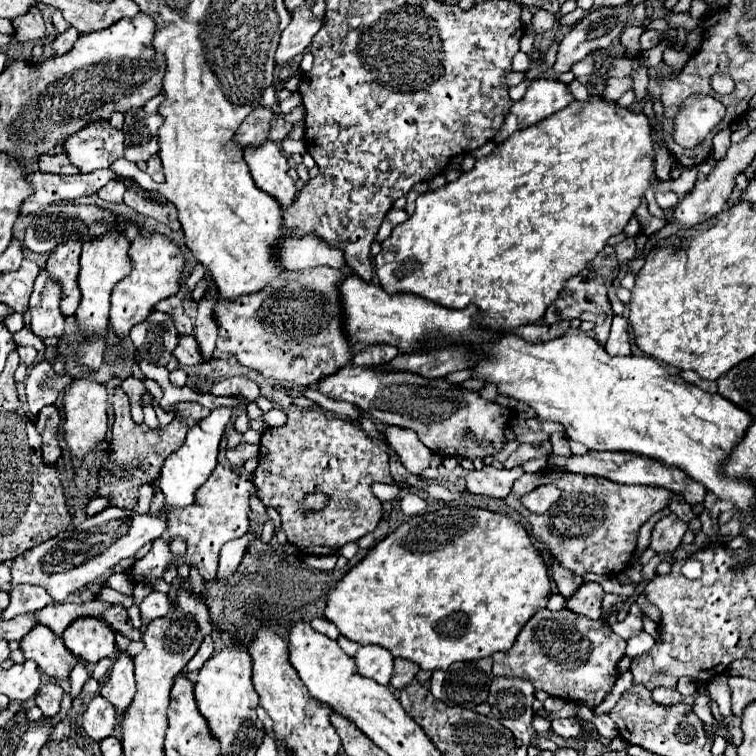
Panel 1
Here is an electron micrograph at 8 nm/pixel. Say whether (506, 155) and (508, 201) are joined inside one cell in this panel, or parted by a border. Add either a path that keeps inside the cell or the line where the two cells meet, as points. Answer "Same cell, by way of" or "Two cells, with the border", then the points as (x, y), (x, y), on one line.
Same cell, by way of (504, 179)

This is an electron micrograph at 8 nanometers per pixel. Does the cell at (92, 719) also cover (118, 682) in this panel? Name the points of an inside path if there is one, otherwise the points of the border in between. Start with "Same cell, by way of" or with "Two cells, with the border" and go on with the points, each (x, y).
Two cells, with the border (98, 694), (107, 699), (117, 714), (117, 722), (114, 722), (112, 736)

